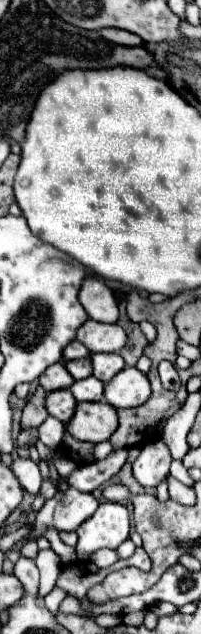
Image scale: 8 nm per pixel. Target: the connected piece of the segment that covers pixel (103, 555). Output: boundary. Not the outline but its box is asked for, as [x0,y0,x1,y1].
[90,549,118,567]

